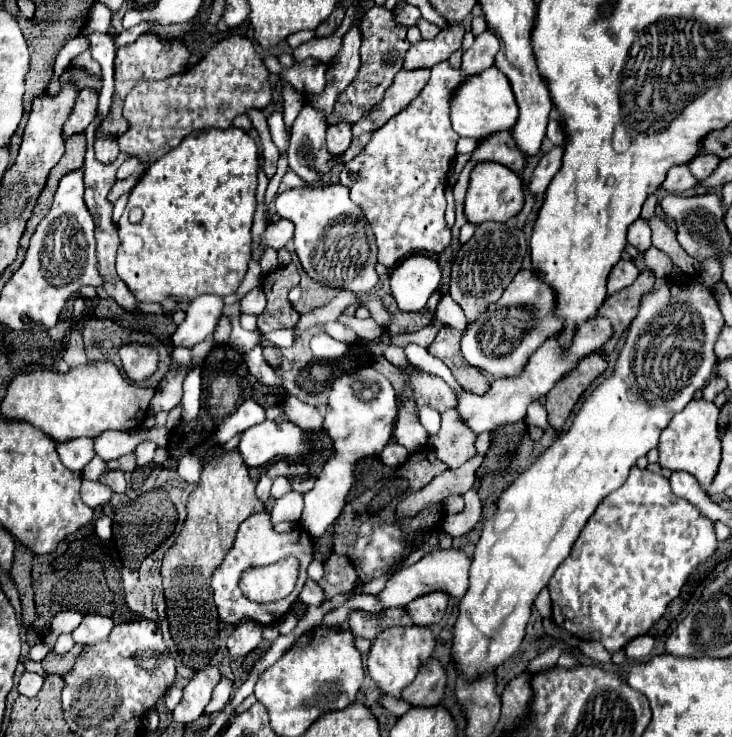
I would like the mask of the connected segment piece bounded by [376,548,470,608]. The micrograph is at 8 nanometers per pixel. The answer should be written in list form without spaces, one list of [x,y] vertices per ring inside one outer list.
[[[438,550],[428,554],[426,558],[422,558],[420,562],[412,564],[412,566],[404,566],[400,568],[388,582],[386,588],[376,596],[384,608],[396,608],[396,606],[406,606],[412,600],[416,600],[418,596],[430,594],[430,592],[446,592],[454,598],[462,598],[466,594],[468,588],[468,568],[470,568],[470,558],[460,552],[460,550]]]

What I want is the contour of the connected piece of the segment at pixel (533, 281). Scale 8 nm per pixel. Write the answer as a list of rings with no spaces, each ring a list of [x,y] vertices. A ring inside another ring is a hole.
[[[532,268],[520,270],[504,290],[502,298],[496,304],[488,306],[478,322],[466,328],[466,334],[462,338],[462,354],[468,364],[496,378],[518,376],[530,354],[548,336],[556,334],[560,326],[562,320],[560,316],[556,316],[556,294],[552,292],[552,288],[548,288]]]

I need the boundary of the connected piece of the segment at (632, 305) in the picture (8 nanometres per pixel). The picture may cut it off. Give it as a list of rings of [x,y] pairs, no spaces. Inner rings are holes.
[[[644,270],[632,286],[616,292],[616,294],[610,294],[606,298],[606,302],[602,304],[600,308],[600,314],[610,318],[612,322],[612,328],[614,328],[614,336],[612,340],[606,344],[604,352],[610,354],[620,338],[620,334],[630,326],[630,322],[634,320],[634,316],[638,314],[638,308],[640,308],[640,300],[644,294],[652,292],[654,288],[654,276],[652,276],[652,270]]]

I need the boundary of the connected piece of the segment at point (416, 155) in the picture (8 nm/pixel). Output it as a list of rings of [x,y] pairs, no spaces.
[[[448,62],[436,64],[432,68],[430,82],[420,96],[404,112],[396,114],[382,128],[378,128],[366,148],[356,158],[346,162],[340,172],[340,182],[350,188],[352,202],[362,208],[362,214],[372,226],[378,242],[378,262],[382,262],[386,268],[394,268],[400,260],[412,254],[440,254],[450,244],[450,230],[444,226],[444,188],[450,164],[456,156],[456,142],[460,138],[450,124],[450,102],[464,78],[466,76]]]

